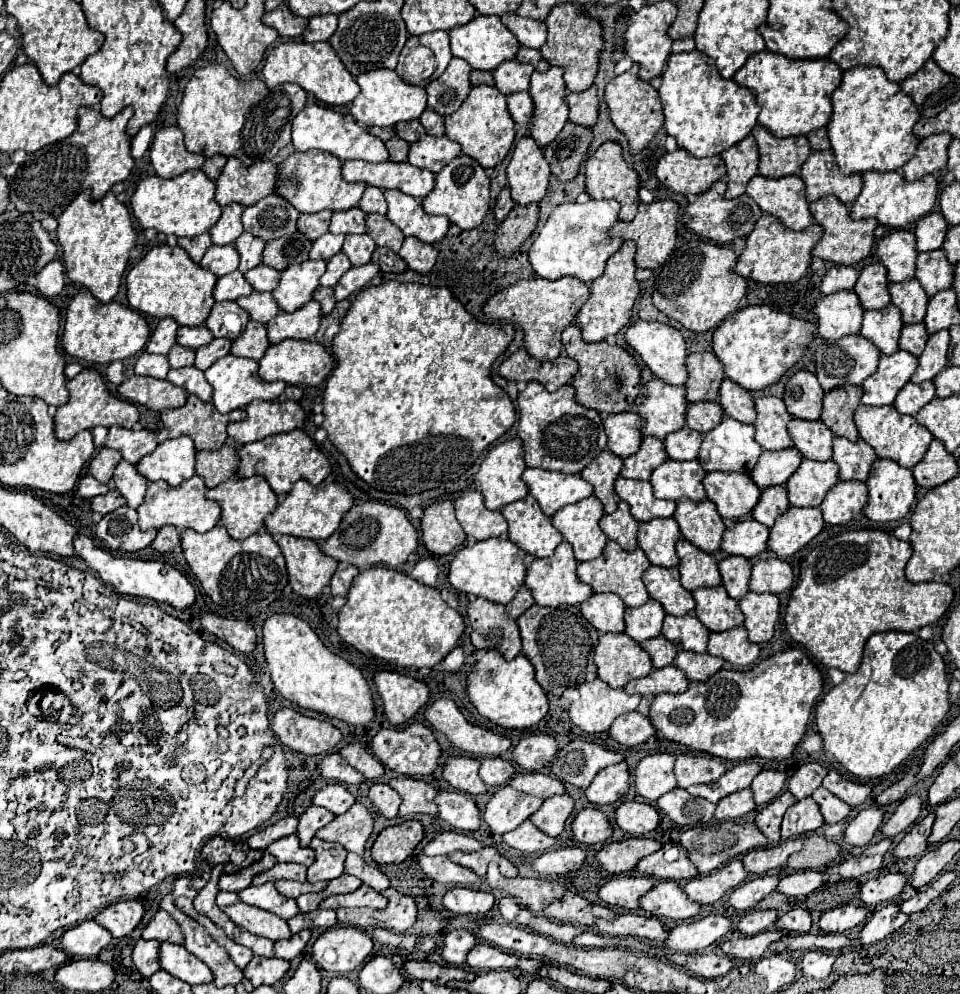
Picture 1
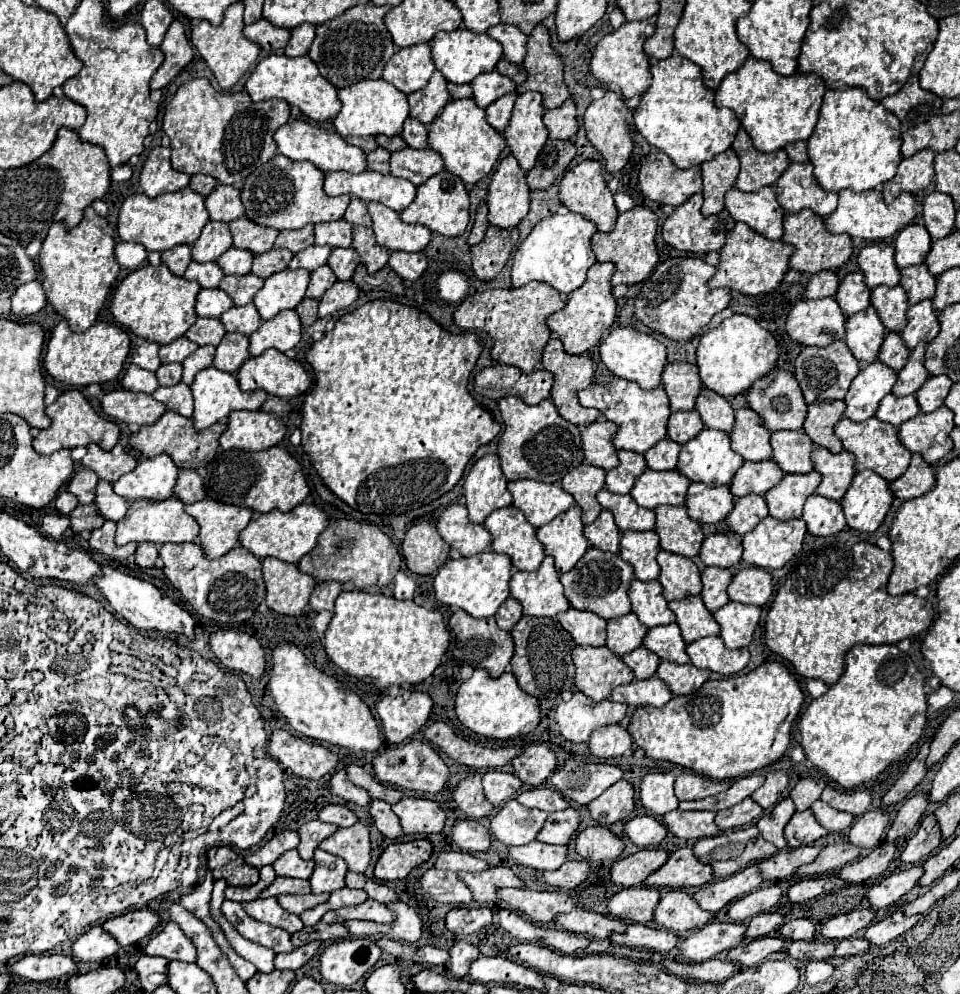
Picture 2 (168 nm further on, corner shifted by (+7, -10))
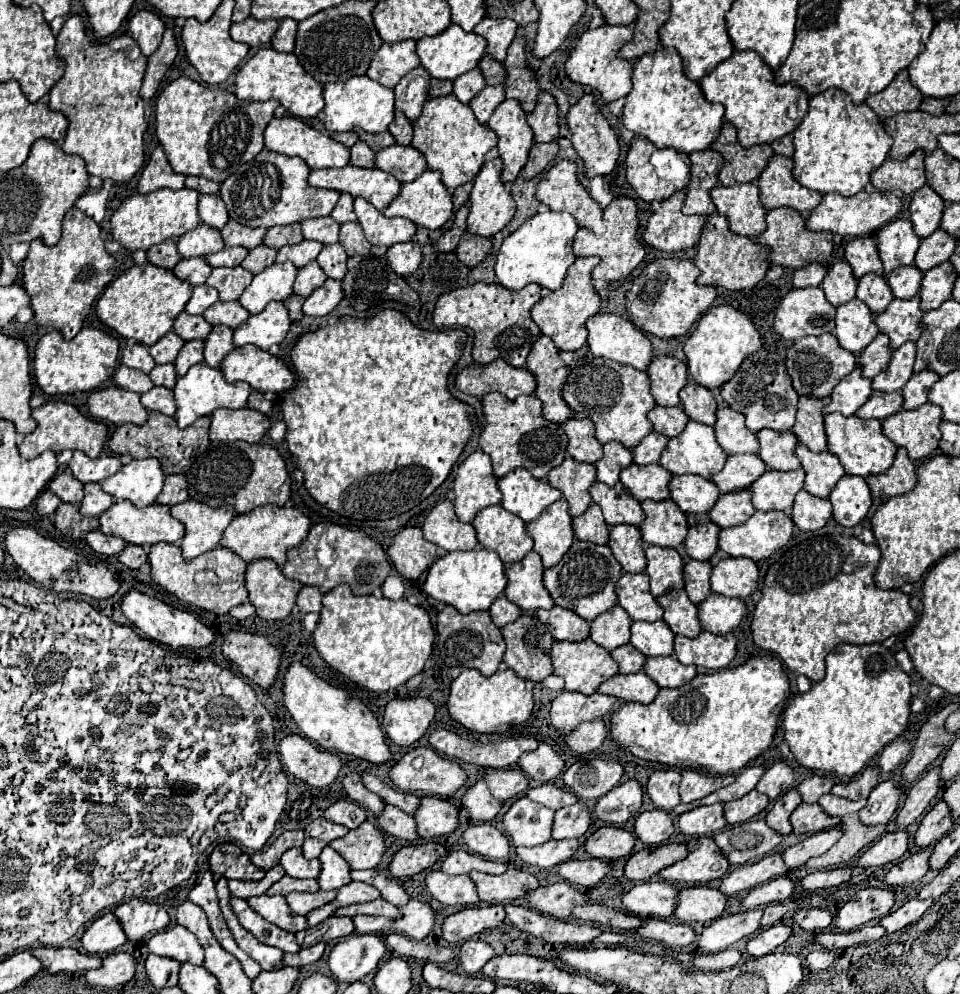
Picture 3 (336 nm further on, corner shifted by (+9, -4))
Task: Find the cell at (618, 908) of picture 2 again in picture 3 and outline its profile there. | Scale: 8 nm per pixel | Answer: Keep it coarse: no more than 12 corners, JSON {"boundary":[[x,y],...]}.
{"boundary":[[664,880],[636,884],[622,896],[640,918],[670,918],[678,888]]}

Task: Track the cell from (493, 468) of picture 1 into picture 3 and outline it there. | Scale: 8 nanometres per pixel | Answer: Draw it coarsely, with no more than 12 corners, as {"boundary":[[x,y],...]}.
{"boundary":[[476,450],[458,466],[454,512],[472,522],[500,504],[490,458]]}

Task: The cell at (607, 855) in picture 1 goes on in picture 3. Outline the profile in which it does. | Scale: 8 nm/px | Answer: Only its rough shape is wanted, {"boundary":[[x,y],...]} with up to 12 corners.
{"boundary":[[662,844],[630,856],[624,874],[646,882],[688,856],[686,844]]}

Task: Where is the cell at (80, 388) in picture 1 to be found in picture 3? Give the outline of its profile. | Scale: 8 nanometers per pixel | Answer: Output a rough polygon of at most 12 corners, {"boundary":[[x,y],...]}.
{"boundary":[[72,404],[32,410],[38,424],[18,452],[32,460],[46,450],[80,450],[98,458],[108,428]]}

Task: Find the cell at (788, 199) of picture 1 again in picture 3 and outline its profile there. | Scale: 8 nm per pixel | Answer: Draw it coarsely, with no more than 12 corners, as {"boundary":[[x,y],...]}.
{"boundary":[[754,184],[714,186],[710,198],[734,234],[764,230]]}

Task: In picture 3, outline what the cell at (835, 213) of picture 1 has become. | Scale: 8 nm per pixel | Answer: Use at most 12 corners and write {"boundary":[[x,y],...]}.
{"boundary":[[792,208],[766,212],[756,242],[784,268],[824,262],[832,232],[810,232]]}

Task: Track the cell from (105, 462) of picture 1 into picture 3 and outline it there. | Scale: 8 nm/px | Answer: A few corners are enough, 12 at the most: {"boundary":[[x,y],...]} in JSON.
{"boundary":[[68,470],[54,476],[48,492],[62,502],[80,504],[84,486],[68,476]]}

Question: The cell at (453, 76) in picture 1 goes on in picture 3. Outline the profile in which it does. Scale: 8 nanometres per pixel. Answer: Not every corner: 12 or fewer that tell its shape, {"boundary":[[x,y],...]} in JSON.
{"boundary":[[414,68],[394,86],[410,122],[428,98],[428,72]]}

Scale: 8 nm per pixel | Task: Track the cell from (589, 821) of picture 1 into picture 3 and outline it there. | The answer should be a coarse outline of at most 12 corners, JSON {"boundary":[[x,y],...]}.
{"boundary":[[602,826],[586,840],[592,858],[628,856],[636,836],[624,828]]}

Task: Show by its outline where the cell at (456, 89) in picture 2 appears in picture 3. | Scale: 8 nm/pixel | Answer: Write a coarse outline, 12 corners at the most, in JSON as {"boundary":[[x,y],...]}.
{"boundary":[[448,80],[430,82],[428,92],[432,96],[450,94]]}

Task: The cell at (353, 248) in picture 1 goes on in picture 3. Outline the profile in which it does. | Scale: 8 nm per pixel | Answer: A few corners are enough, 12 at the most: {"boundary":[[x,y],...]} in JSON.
{"boundary":[[328,244],[316,262],[328,278],[342,280],[346,256],[340,244]]}

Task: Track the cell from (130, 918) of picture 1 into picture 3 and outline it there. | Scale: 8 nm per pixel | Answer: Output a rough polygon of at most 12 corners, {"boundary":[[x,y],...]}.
{"boundary":[[138,898],[114,908],[128,940],[170,924],[160,904]]}

